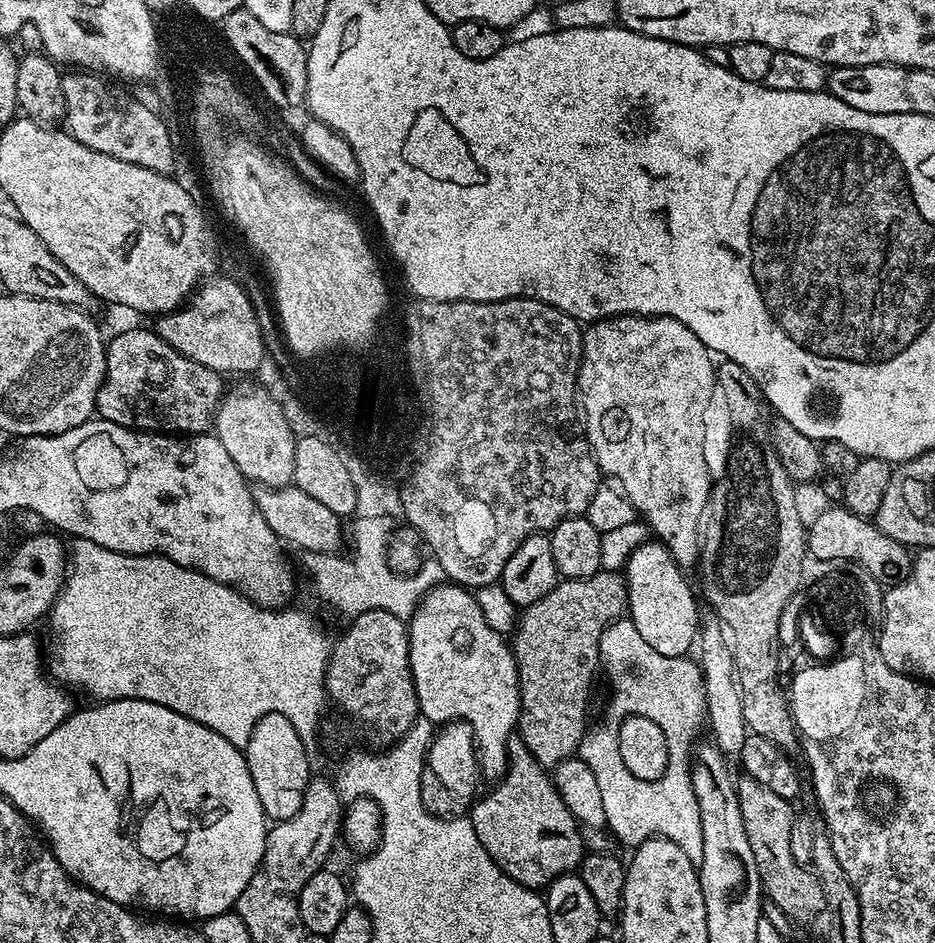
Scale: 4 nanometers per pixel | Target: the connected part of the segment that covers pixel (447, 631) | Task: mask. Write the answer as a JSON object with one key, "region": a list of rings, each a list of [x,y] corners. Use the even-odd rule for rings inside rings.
{"region":[[[451,582],[429,587],[411,616],[408,624],[408,657],[416,697],[420,703],[420,715],[436,726],[443,726],[449,720],[470,722],[481,761],[493,760],[503,765],[508,750],[508,737],[513,735],[520,718],[520,675],[509,641],[486,622],[475,595],[469,589]]]}

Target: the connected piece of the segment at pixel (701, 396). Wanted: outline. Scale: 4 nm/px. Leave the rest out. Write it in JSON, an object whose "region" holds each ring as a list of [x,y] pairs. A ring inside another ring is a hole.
{"region":[[[609,316],[603,320],[589,323],[583,329],[584,344],[578,369],[578,400],[582,405],[582,428],[588,444],[592,448],[592,457],[596,460],[605,477],[613,476],[617,480],[619,491],[636,507],[639,519],[645,520],[652,527],[652,532],[659,543],[665,544],[681,569],[695,569],[700,559],[700,538],[702,521],[708,511],[708,497],[712,494],[712,473],[706,466],[704,457],[704,415],[710,402],[712,387],[716,381],[716,368],[712,360],[713,353],[682,322],[669,316]]]}

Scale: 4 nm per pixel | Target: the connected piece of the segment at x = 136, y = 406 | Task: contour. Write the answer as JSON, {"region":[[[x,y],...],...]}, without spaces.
{"region":[[[143,326],[111,337],[104,361],[104,381],[96,395],[99,419],[161,434],[204,434],[213,427],[216,411],[226,395],[225,377],[186,358],[156,331]]]}

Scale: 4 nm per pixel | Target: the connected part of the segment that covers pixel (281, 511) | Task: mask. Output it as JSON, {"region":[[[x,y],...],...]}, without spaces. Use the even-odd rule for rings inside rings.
{"region":[[[289,486],[286,488],[266,488],[257,487],[254,492],[258,510],[262,510],[262,518],[270,525],[270,530],[281,540],[293,544],[296,548],[301,548],[301,553],[310,552],[336,552],[339,544],[346,540],[346,528],[342,525],[342,518],[334,514],[322,502],[317,502],[315,498],[310,498],[306,490]]]}

